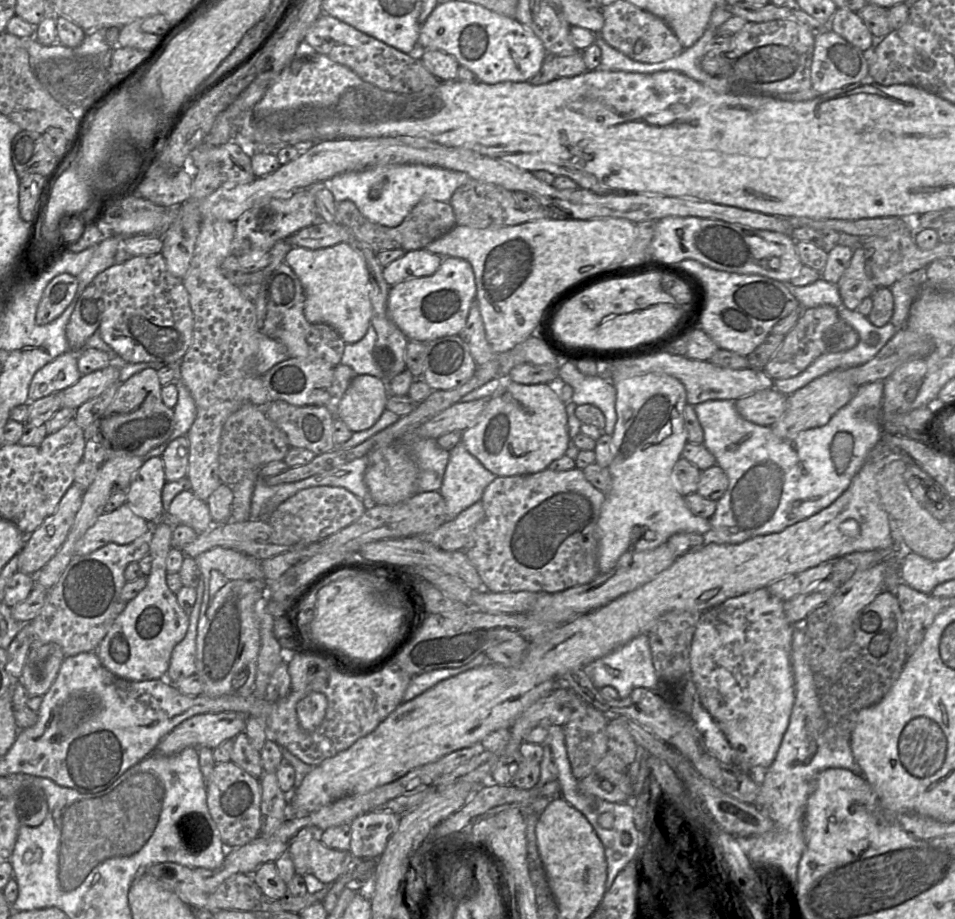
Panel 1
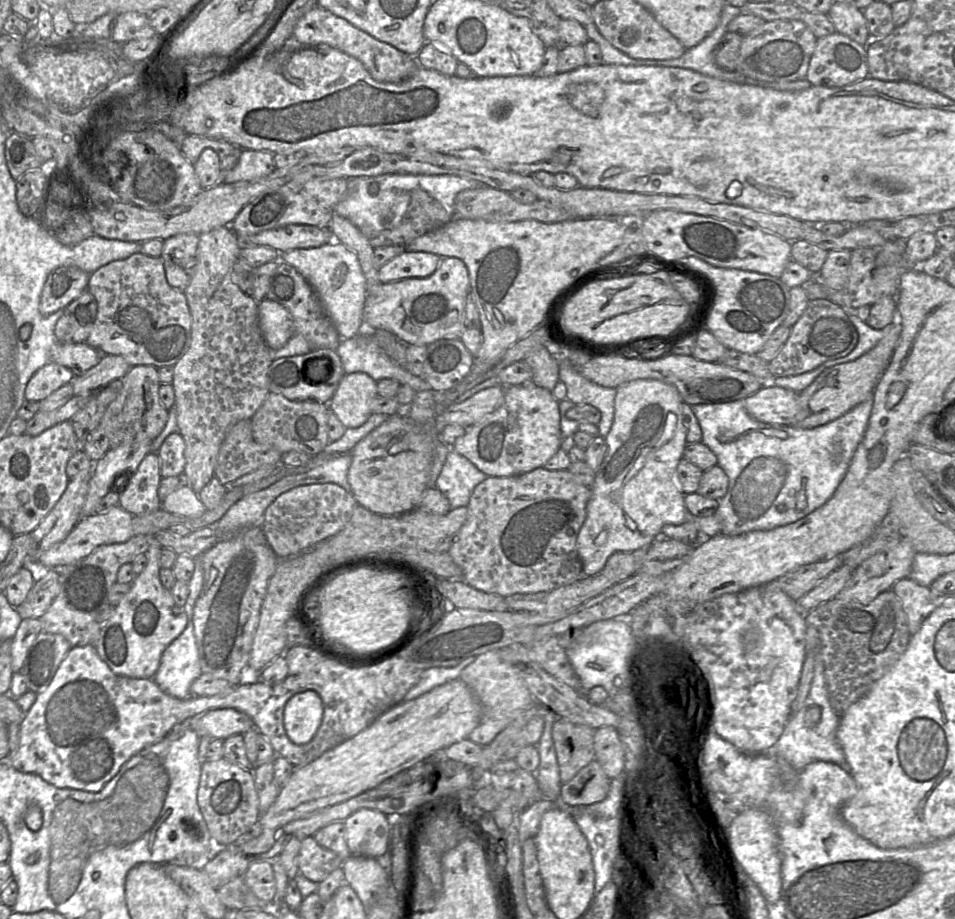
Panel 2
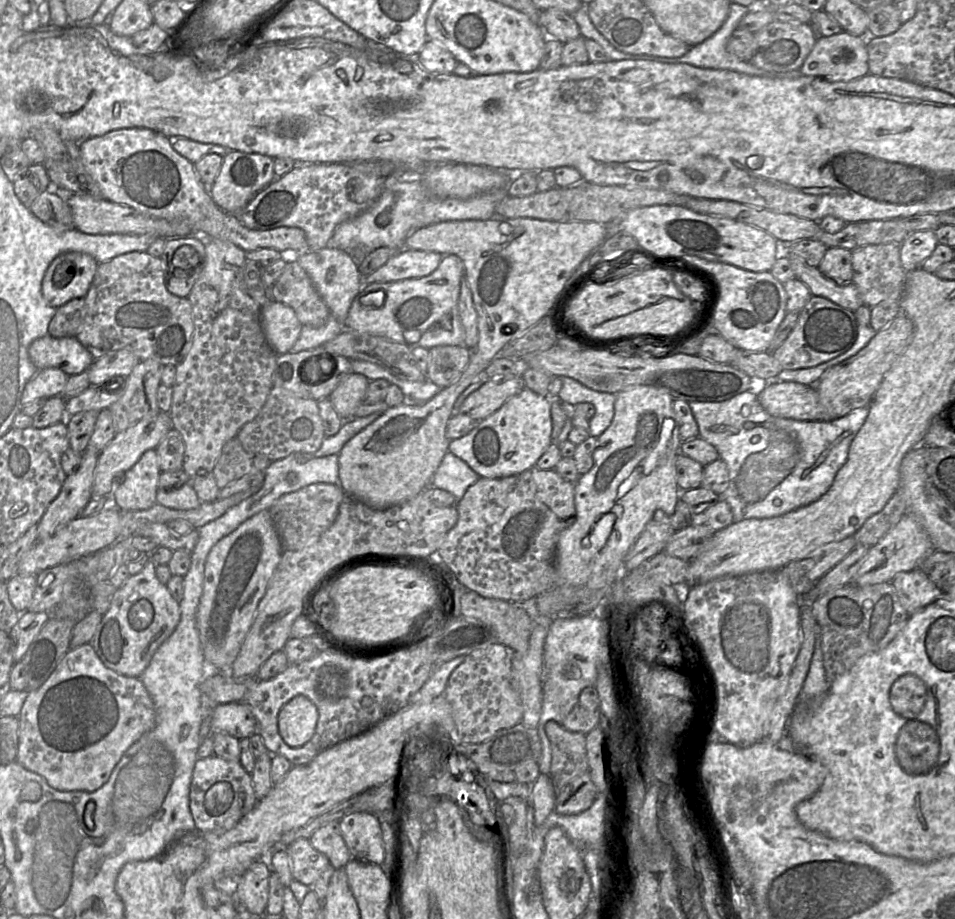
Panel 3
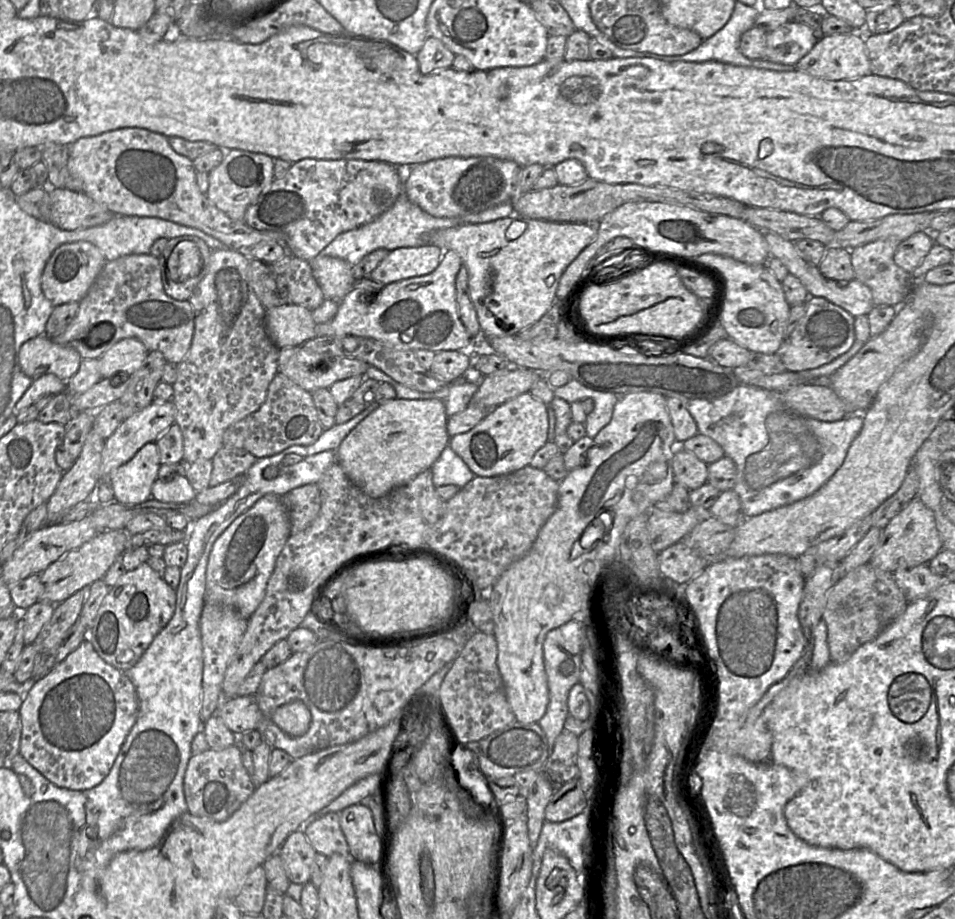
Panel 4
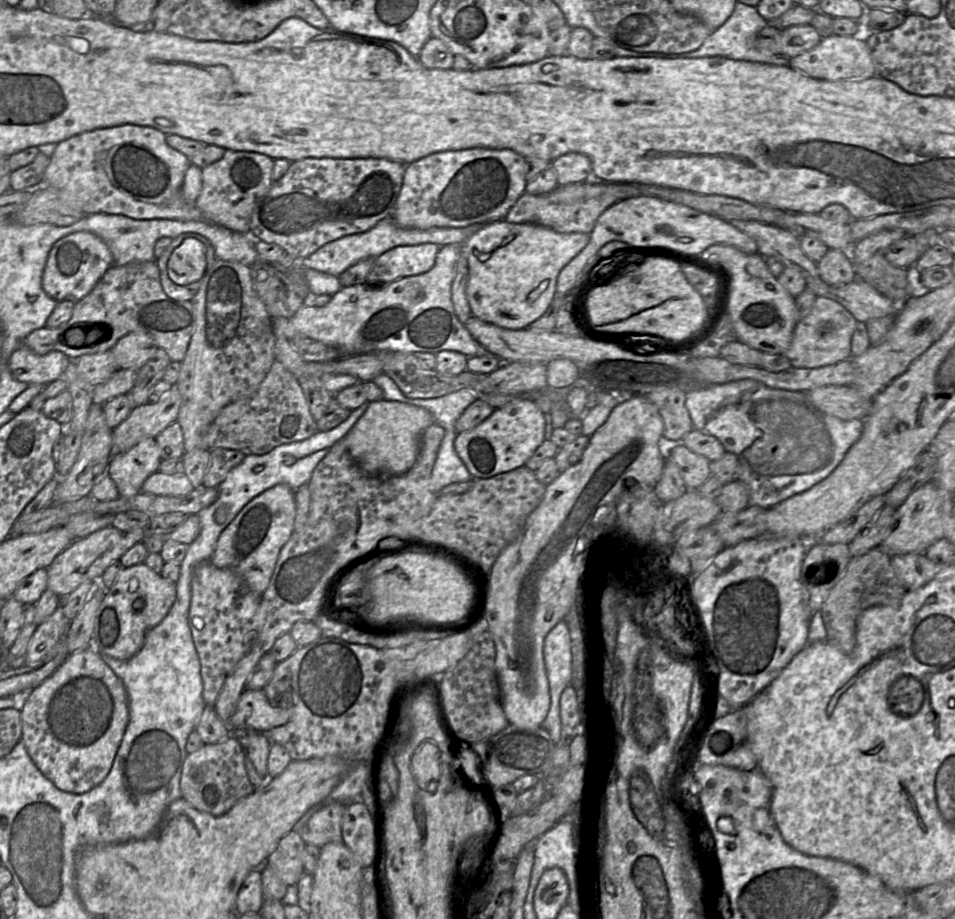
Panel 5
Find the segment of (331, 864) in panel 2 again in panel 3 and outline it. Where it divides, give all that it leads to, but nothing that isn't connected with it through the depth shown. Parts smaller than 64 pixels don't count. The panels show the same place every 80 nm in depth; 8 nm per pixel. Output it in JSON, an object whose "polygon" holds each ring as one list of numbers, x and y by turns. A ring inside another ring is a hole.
{"polygon":[[299,838,287,847,294,880,312,886,321,872,330,864,329,859,316,850,308,838]]}

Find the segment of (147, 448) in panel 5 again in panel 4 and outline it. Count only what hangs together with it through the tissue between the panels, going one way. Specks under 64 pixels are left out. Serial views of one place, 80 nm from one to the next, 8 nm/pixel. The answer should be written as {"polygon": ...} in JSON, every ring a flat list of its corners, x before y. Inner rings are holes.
{"polygon":[[146,443,130,461,111,473,109,482,113,487,114,502,134,506,149,500,160,465,156,443]]}

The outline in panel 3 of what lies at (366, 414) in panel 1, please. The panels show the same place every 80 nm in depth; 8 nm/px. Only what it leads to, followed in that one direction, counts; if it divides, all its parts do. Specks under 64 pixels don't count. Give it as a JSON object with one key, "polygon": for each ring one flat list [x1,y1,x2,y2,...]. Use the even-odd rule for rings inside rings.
{"polygon":[[352,373,342,380,329,399,343,421,353,420,354,413,365,398,370,380,362,374]]}

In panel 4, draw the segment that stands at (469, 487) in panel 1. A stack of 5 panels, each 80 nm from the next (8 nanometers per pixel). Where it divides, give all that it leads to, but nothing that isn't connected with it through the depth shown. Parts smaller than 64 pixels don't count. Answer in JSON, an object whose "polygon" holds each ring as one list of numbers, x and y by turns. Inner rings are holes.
{"polygon":[[450,445,445,447,431,470,433,484,436,488,455,485,461,489,475,477,467,464,452,450]]}

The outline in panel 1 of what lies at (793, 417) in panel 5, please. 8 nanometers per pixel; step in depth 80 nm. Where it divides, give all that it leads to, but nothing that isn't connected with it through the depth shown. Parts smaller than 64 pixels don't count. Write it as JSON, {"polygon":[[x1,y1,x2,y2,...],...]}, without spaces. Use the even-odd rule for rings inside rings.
{"polygon":[[882,380,869,382,859,386,853,398,841,407,823,426,800,431,794,438,783,439,774,434,771,426,761,426,744,419,736,410,736,400,708,400,693,405,695,413,704,431,703,445,715,457,716,464,722,468,728,477,728,487,724,495,717,501,714,514,710,518,711,530,704,534,706,541,715,541,721,544,738,544,755,536,776,533,784,530,801,520,804,520,831,505,849,487,852,479,862,468,869,452,882,437,881,402,884,383]]}

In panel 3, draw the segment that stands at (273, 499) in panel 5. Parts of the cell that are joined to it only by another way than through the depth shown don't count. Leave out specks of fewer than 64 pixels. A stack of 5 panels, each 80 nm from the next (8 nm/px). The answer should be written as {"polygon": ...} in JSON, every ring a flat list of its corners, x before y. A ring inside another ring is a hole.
{"polygon":[[262,510,245,520,210,551,196,613,205,677,230,673,282,553,283,547,269,510]]}

